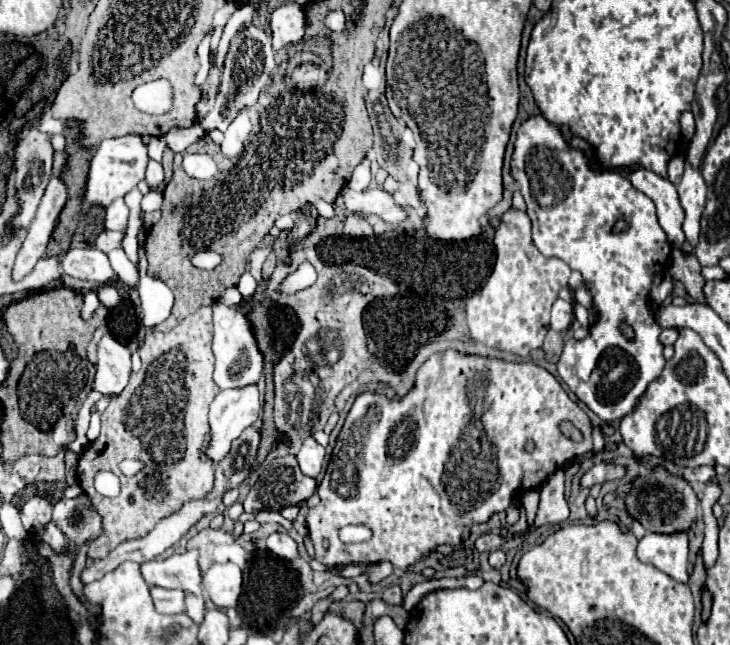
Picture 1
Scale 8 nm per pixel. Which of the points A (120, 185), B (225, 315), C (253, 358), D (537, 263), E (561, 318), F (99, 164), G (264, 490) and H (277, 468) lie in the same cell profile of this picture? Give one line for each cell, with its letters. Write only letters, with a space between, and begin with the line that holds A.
A F
B C
D
E
G H

